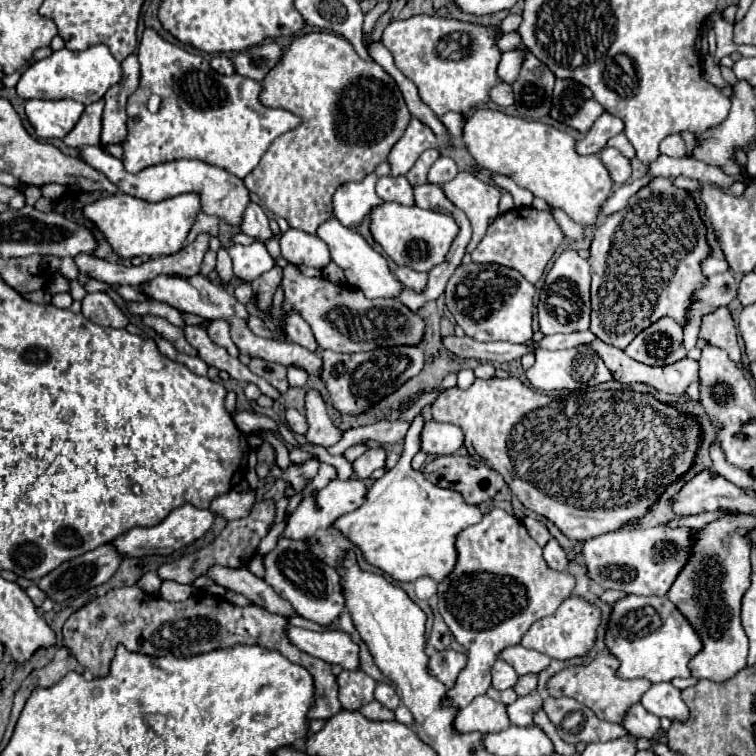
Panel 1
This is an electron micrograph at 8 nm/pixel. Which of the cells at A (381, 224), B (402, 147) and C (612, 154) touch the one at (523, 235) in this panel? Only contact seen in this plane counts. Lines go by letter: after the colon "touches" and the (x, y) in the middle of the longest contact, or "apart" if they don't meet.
A: apart
B: apart
C: apart

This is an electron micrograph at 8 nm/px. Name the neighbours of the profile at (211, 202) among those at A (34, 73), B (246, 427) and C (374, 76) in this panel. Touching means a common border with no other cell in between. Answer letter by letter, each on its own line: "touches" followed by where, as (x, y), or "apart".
A: apart
B: apart
C: touches (245, 185)

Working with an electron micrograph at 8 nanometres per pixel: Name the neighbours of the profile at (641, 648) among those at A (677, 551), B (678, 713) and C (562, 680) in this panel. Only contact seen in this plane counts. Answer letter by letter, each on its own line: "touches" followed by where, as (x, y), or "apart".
A: touches (646, 595)
B: touches (661, 681)
C: touches (618, 666)

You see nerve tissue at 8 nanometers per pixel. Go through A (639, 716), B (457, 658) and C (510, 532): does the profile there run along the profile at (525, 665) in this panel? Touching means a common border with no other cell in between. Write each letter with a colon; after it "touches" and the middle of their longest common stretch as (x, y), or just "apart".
A: apart
B: apart
C: touches (506, 647)

